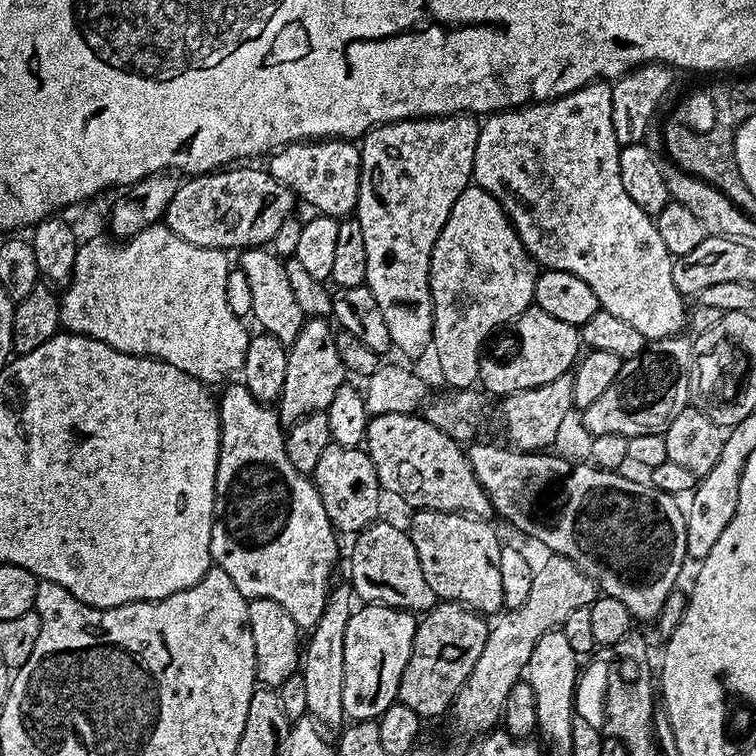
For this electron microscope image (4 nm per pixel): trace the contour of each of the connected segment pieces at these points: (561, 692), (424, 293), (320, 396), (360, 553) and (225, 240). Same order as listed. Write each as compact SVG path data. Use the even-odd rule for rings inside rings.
M563 630L542 634L542 638L538 638L538 646L534 646L534 654L530 654L526 680L531 684L535 696L536 728L548 740L570 741L573 701L578 683L576 660L578 653L570 650L570 641Z
M457 114L378 124L369 128L362 137L362 174L354 216L362 226L362 238L366 238L364 283L374 298L378 298L378 306L382 306L386 330L390 330L395 351L405 352L408 356L416 356L427 348L429 351L432 344L430 262L434 242L442 226L446 226L454 202L473 179L472 163L479 133L480 124L475 115Z
M324 318L305 319L304 329L298 339L288 348L286 382L278 401L278 415L281 428L293 428L305 416L327 410L334 394L346 383L346 369L342 362L340 348L336 344L333 325Z
M373 523L355 537L352 544L352 580L350 587L357 597L361 596L364 604L384 604L388 608L399 608L401 612L423 614L436 607L438 598L434 590L430 590L430 582L426 582L426 574L422 574L422 562L418 562L418 550L414 550L414 542L408 532L394 530L394 526Z
M232 166L185 179L170 198L163 223L178 238L203 248L243 250L271 245L282 222L293 215L294 194L263 167Z

